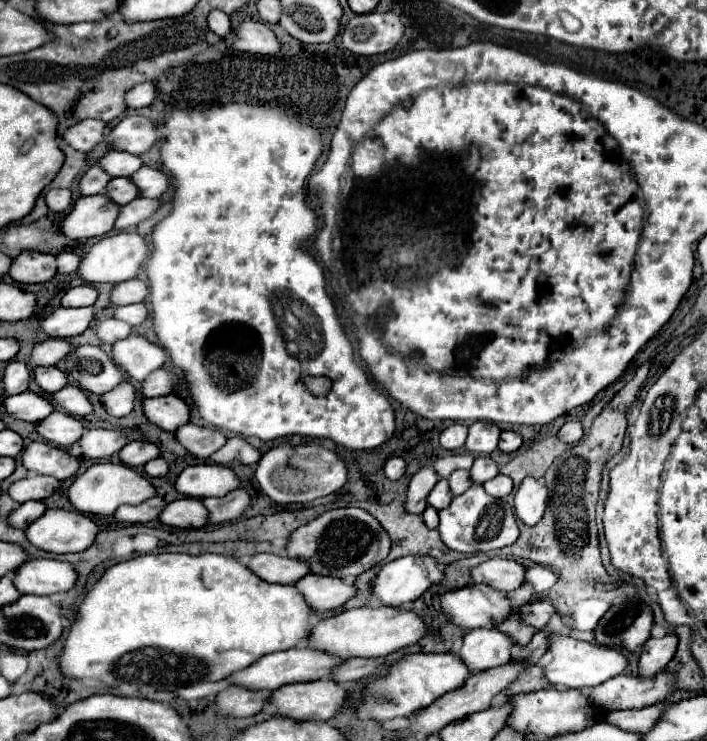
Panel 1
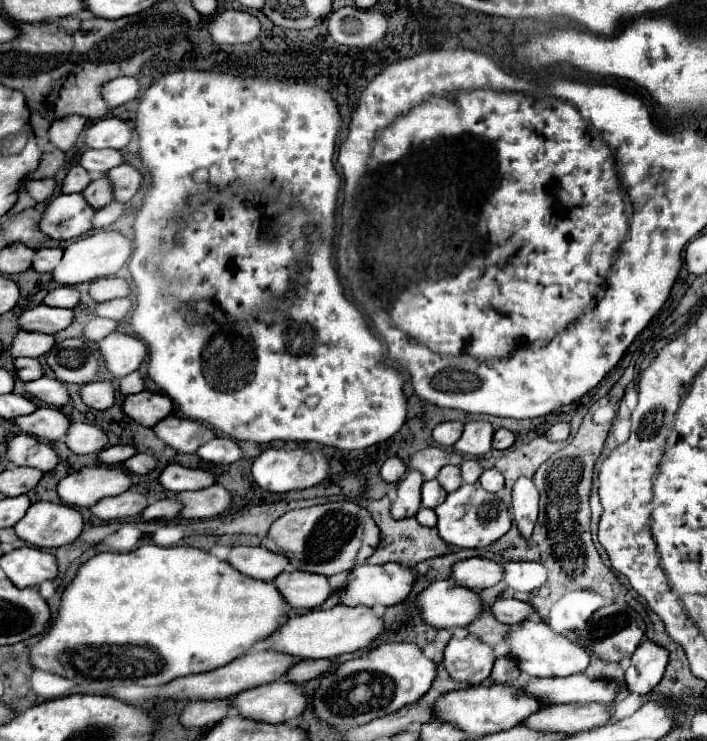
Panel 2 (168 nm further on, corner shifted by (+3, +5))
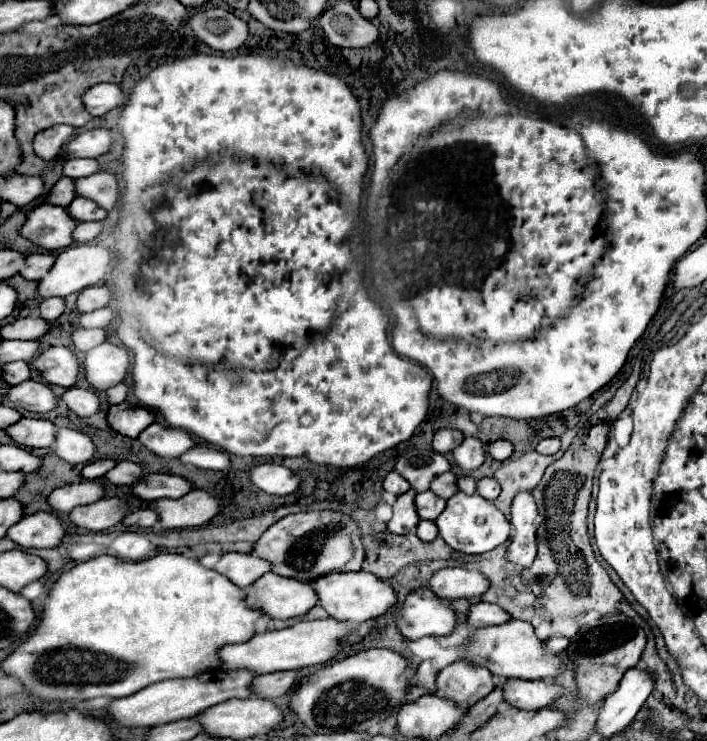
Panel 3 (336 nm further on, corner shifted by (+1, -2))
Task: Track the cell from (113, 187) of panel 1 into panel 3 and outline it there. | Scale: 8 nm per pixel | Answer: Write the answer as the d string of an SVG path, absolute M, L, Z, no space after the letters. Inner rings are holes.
M76 196L72 200L72 204L68 206L68 212L72 218L76 218L78 222L88 222L88 220L104 220L106 218L106 210L98 208L98 204L94 204L94 200L86 200L84 196Z

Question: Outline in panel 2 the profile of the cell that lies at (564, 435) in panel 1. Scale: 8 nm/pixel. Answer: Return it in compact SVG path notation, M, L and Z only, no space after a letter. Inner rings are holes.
M556 423L546 431L546 439L548 441L566 441L570 435L570 425L568 423Z

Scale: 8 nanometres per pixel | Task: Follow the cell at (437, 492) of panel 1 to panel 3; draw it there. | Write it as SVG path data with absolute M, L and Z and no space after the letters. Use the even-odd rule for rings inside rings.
M430 490L420 492L416 496L416 510L418 510L418 516L422 520L436 520L444 508L446 508L446 500L436 496Z

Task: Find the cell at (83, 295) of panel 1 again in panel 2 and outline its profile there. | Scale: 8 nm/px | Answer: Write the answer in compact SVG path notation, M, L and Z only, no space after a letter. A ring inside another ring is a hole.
M56 287L54 291L50 291L44 297L44 305L48 307L66 307L66 309L74 309L80 301L80 293L72 287Z

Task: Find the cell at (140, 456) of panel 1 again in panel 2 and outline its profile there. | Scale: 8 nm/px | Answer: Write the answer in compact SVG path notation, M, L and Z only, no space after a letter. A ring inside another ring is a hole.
M116 445L116 447L110 447L110 449L102 449L98 459L102 465L118 465L122 461L126 461L128 457L132 457L136 453L136 449L132 449L132 445Z

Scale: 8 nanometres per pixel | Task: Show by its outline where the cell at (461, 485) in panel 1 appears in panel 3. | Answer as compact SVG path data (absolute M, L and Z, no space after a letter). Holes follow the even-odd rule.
M446 472L446 474L440 474L438 478L434 478L434 482L432 482L432 486L430 486L430 490L434 492L434 494L438 494L438 496L442 496L442 498L450 498L450 496L454 496L456 492L458 492L458 484L456 484L456 474L452 474L452 472Z

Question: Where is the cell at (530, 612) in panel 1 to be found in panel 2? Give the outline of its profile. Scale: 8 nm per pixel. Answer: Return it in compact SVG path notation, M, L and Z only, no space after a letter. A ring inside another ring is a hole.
M496 599L496 603L490 607L490 613L506 625L516 625L518 621L528 619L534 613L534 607L530 603L518 601L518 599Z

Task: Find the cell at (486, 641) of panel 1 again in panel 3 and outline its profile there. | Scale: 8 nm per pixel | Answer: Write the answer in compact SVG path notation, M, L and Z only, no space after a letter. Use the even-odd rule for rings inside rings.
M456 660L438 674L438 696L450 698L462 708L468 708L488 696L496 682L488 668L468 660Z

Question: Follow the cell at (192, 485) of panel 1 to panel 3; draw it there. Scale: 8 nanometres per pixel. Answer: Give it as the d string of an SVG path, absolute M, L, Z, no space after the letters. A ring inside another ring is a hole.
M146 474L134 486L134 494L142 500L182 498L190 490L194 490L194 484L190 484L186 478L176 474Z

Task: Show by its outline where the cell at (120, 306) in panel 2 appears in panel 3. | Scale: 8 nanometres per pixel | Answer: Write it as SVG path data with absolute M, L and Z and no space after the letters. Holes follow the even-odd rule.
M100 308L100 310L94 310L94 312L80 316L80 324L84 328L106 328L112 320L114 320L112 308Z

